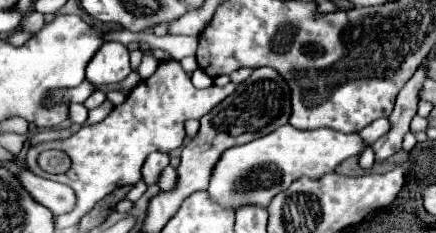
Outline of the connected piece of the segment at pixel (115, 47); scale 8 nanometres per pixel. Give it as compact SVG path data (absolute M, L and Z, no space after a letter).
M103 43L87 65L87 79L95 85L113 85L131 73L129 51L121 43Z

